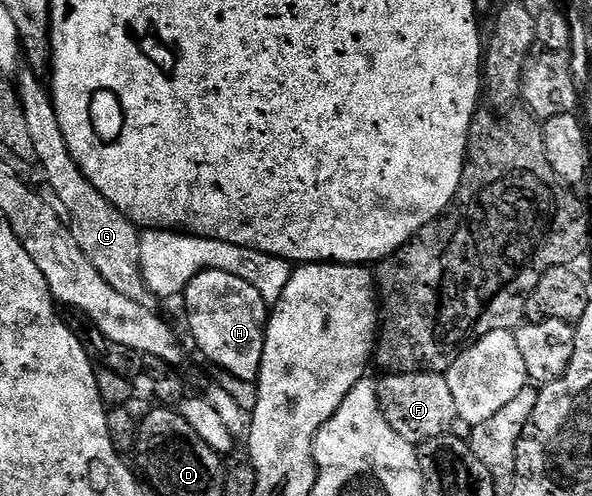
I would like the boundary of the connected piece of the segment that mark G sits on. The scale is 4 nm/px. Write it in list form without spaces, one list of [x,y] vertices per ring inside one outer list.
[[[25,68],[20,71],[19,93],[23,108],[23,113],[27,118],[28,131],[35,144],[37,155],[36,165],[45,173],[44,181],[59,196],[59,201],[63,203],[63,208],[67,208],[67,225],[75,236],[75,244],[83,248],[83,256],[95,264],[95,270],[115,292],[121,296],[127,296],[127,300],[135,300],[135,304],[143,304],[149,310],[157,310],[158,299],[153,297],[153,293],[147,288],[143,280],[143,272],[139,264],[139,240],[141,230],[134,226],[123,212],[119,212],[109,201],[104,198],[83,176],[79,164],[71,156],[71,148],[67,148],[67,140],[63,140],[63,118],[53,107],[54,95],[45,91],[42,79],[34,70]]]

